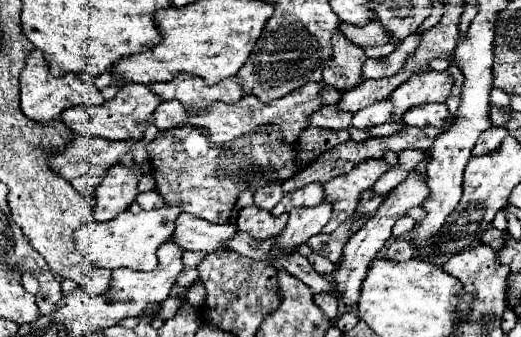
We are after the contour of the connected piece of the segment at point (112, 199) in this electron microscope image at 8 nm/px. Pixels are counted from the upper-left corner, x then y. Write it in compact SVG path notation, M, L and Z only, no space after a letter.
M123 164L111 166L95 190L95 220L107 222L123 212L137 196L137 174Z

